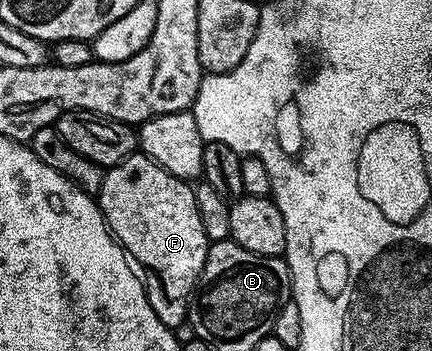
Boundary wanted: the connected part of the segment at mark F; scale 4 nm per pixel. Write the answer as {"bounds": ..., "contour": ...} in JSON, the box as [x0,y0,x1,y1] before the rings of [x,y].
{"bounds":[99,154,211,329],"contour":[[[134,154],[106,171],[99,203],[109,231],[117,237],[117,243],[139,266],[141,264],[146,268],[143,295],[151,302],[151,310],[155,310],[159,322],[168,328],[180,329],[180,324],[184,325],[189,315],[189,302],[193,289],[197,287],[197,280],[201,277],[211,243],[205,237],[203,222],[199,218],[194,189],[186,181],[163,170],[163,166],[159,166],[151,157]]]}

